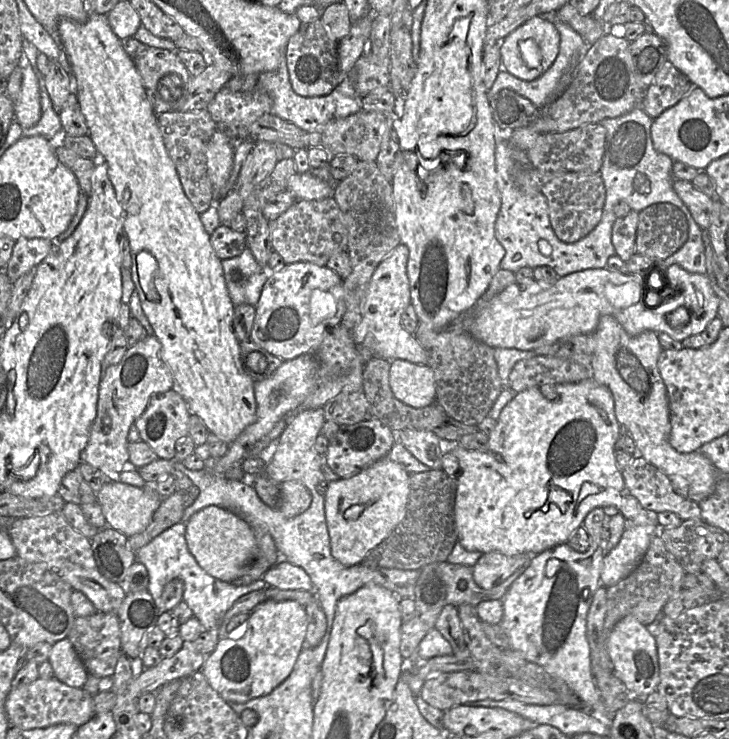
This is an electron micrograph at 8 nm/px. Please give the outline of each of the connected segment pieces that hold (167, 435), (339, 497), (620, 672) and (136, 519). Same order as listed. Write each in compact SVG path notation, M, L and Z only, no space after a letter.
M174 389L152 397L135 426L158 458L174 460L178 443L188 436L190 410Z
M384 457L360 473L328 483L323 492L332 557L344 566L361 564L365 556L403 520L410 493L409 473Z
M628 615L617 622L607 636L606 648L614 672L630 693L646 697L657 691L660 671L656 639L639 620Z
M120 481L105 484L97 493L97 501L101 506L107 526L123 533L128 538L143 532L149 526L163 499L159 493L148 493L143 488Z

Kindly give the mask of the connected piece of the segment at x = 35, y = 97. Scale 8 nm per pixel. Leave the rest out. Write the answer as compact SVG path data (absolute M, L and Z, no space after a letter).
M22 55L18 66L22 69L23 75L20 94L18 99L14 102L14 110L15 121L21 125L23 132L23 129L36 125L41 118L40 89L38 77L24 55Z

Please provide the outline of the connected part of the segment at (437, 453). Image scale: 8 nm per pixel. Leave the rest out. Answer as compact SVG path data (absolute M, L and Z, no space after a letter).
M403 429L397 433L397 439L429 470L441 470L443 454L437 435L427 430Z

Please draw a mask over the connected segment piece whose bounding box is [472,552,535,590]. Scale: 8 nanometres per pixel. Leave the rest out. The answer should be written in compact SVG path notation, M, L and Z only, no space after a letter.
M500 552L484 553L472 567L475 583L483 589L491 589L505 581L520 567L526 567L532 554L507 556Z

